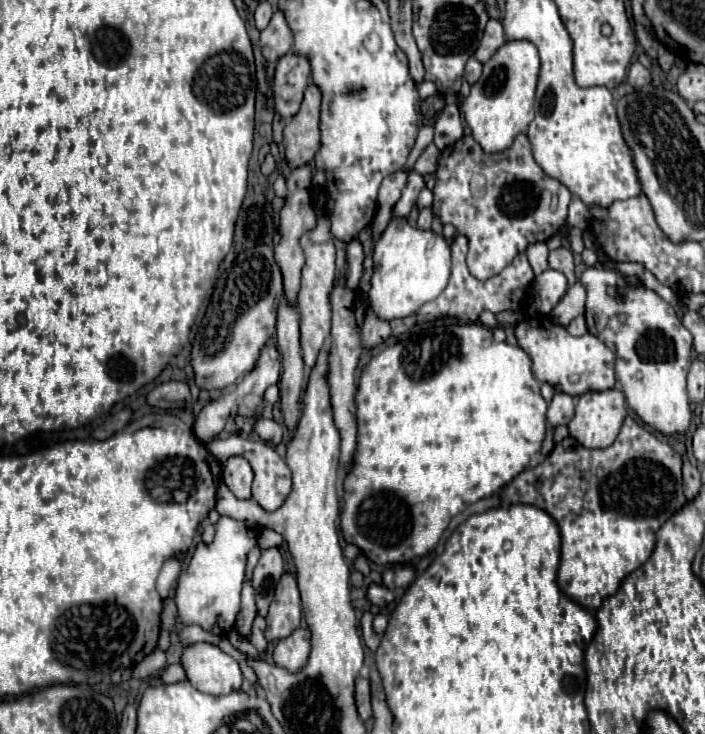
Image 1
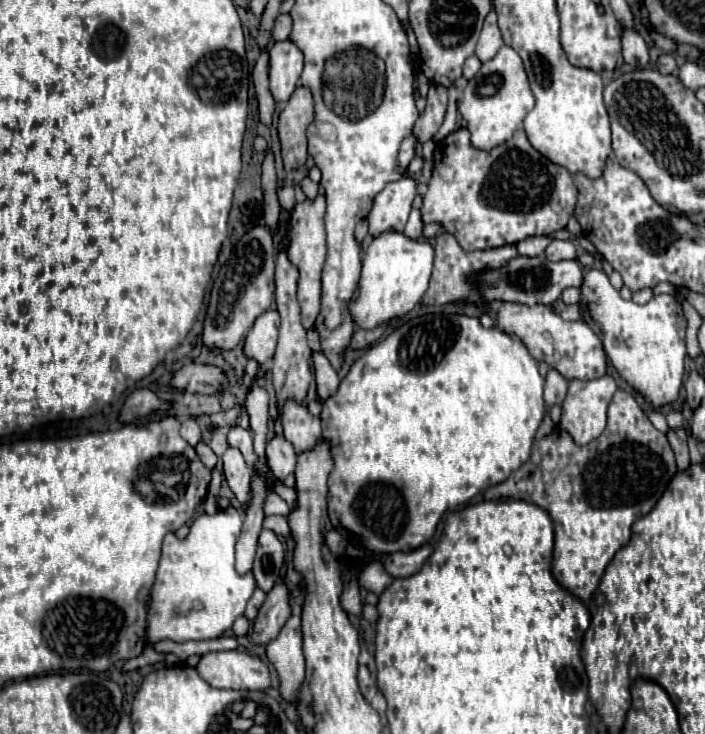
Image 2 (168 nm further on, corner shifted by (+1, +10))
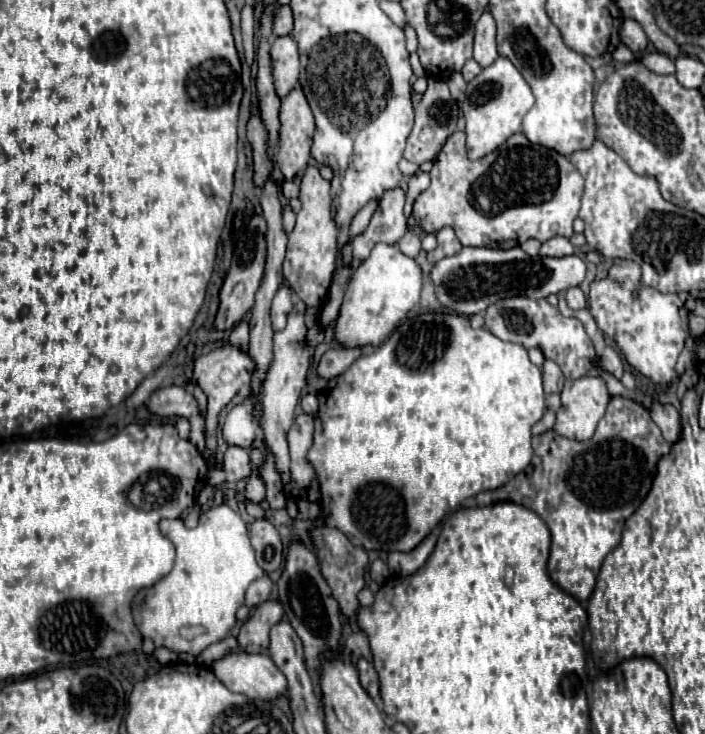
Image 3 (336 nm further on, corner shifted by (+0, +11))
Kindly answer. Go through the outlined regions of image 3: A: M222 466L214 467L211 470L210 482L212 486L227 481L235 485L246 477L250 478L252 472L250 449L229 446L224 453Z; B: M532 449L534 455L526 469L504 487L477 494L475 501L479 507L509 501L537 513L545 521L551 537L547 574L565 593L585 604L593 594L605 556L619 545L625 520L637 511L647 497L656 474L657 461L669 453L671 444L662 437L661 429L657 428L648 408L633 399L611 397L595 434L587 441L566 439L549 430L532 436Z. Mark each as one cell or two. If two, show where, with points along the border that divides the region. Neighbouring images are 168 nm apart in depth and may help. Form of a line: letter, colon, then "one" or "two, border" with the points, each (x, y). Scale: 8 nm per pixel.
A: one
B: one

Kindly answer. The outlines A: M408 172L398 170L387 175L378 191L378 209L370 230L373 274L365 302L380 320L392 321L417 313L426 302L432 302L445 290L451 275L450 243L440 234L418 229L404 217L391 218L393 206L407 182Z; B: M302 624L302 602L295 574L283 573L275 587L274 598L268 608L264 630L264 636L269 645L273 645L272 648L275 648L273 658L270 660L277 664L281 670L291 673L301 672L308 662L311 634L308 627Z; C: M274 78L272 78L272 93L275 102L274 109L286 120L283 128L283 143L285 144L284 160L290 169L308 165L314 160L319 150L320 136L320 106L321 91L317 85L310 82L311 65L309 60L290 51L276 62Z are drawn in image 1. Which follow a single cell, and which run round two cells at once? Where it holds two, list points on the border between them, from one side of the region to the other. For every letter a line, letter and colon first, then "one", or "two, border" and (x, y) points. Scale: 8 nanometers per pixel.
A: two, border (391, 218), (378, 237), (378, 240), (372, 244)
B: two, border (301, 625), (287, 637), (283, 637), (272, 644)
C: two, border (309, 81), (303, 92), (298, 110), (286, 120)

